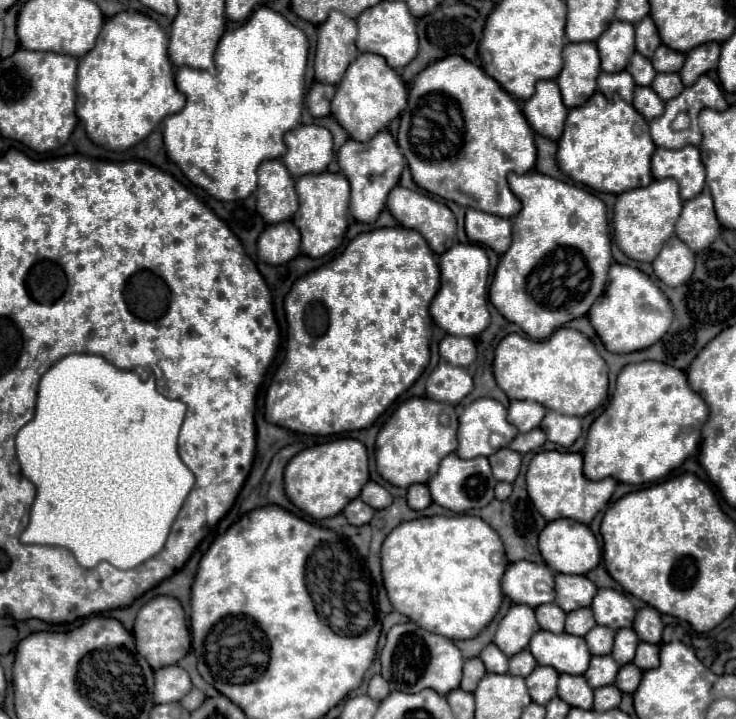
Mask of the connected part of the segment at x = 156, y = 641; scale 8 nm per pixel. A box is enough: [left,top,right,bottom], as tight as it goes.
[133,595,191,669]

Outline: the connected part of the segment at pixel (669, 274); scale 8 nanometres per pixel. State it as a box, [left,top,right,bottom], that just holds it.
[653,235,695,287]

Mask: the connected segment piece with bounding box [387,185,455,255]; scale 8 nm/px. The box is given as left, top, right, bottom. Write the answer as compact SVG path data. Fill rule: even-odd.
M397 185L395 189L391 189L389 197L387 197L387 209L391 211L391 215L407 229L415 229L419 231L425 241L429 243L429 247L441 255L445 253L453 243L455 243L455 215L451 213L451 209L443 203L437 203L435 199L427 197L427 195L421 195L417 191L411 191L411 189L405 189L401 185Z

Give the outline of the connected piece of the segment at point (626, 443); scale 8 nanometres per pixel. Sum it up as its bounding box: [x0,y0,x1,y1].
[583,361,707,485]

